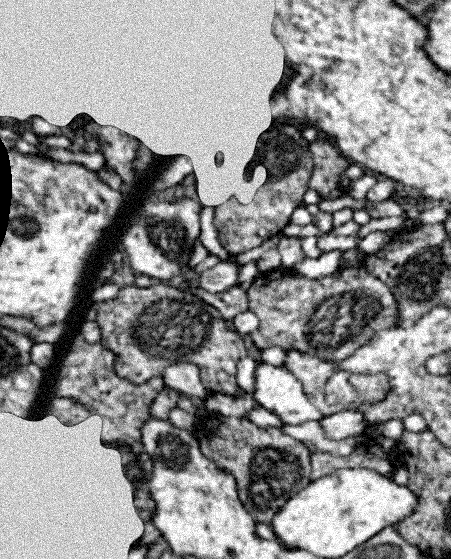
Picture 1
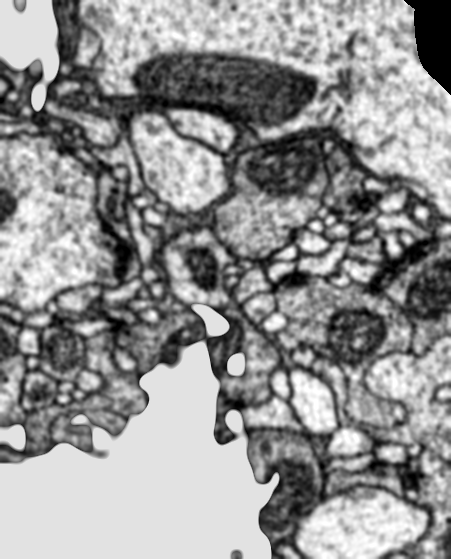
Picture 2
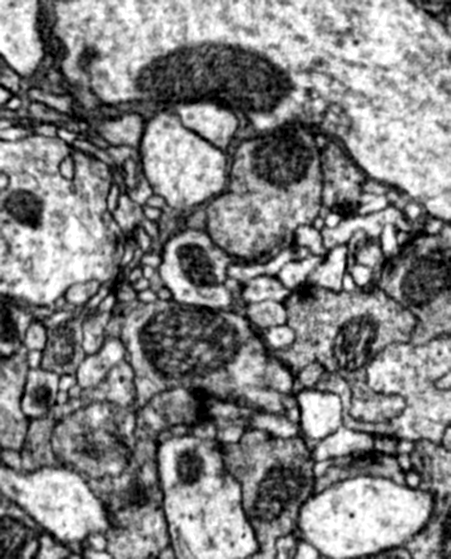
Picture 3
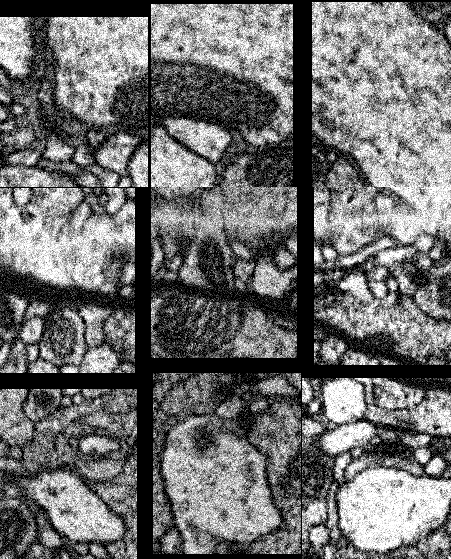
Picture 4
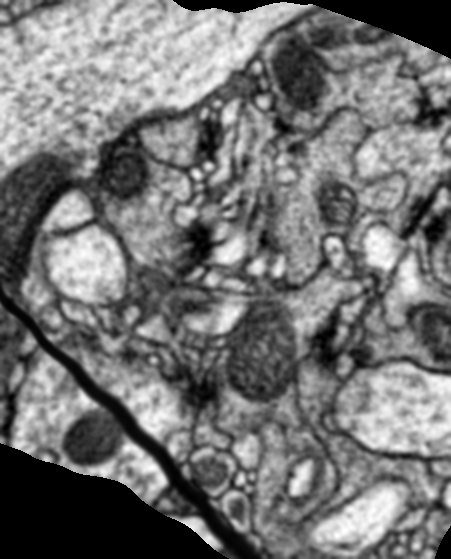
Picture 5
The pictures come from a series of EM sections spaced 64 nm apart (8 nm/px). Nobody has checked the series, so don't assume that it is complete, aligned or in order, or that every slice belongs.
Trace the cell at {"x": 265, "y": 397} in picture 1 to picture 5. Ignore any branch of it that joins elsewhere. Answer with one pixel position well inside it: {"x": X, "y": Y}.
{"x": 384, "y": 248}

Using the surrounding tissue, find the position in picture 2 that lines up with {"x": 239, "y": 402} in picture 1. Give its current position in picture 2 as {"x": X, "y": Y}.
{"x": 265, "y": 408}

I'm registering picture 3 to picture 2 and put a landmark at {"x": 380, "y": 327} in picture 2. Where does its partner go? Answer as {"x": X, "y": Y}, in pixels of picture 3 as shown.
{"x": 377, "y": 324}

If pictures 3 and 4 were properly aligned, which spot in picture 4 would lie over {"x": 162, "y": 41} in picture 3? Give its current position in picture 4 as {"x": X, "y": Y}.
{"x": 139, "y": 63}

